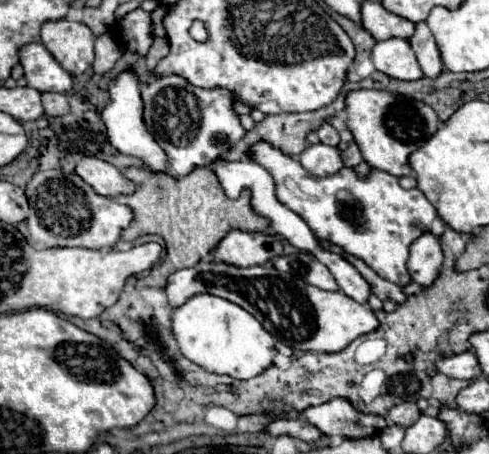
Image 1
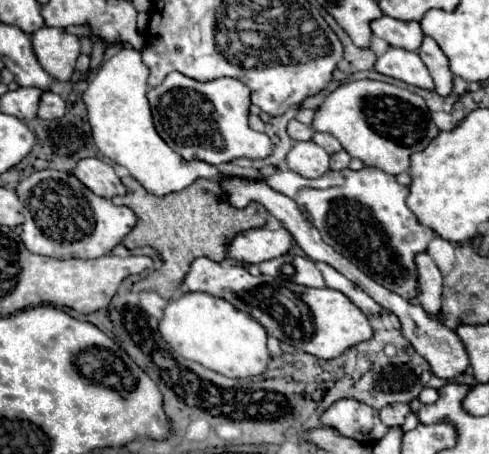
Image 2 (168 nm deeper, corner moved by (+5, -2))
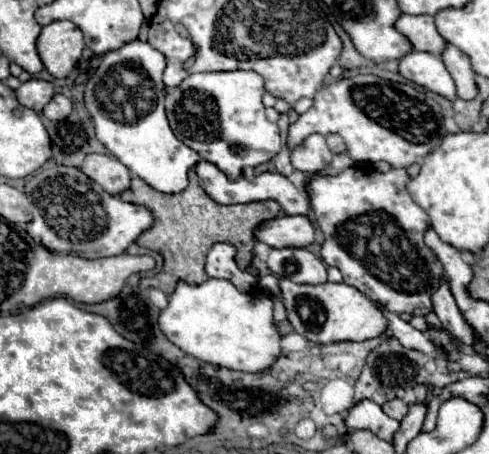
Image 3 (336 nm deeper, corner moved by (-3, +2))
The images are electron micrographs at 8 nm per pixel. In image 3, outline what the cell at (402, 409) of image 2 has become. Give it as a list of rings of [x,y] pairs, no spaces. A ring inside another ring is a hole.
[[[392,399],[386,405],[382,405],[382,409],[384,409],[386,415],[390,415],[396,421],[400,421],[408,413],[408,405],[402,399]]]

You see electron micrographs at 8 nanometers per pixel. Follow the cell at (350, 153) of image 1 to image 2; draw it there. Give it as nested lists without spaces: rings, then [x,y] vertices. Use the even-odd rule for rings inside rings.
[[[338,151],[336,155],[330,157],[330,169],[332,171],[340,171],[340,169],[346,169],[350,163],[350,155],[346,151]]]

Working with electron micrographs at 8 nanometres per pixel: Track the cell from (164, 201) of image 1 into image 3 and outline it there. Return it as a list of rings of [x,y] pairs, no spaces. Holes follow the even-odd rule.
[[[194,171],[190,173],[190,185],[182,193],[166,195],[152,189],[140,177],[132,177],[130,189],[124,191],[120,197],[124,201],[146,207],[154,215],[154,225],[146,229],[136,243],[140,247],[158,251],[164,257],[164,269],[158,275],[142,281],[144,283],[142,287],[156,287],[156,289],[162,289],[166,295],[170,295],[176,289],[178,281],[184,281],[188,285],[198,285],[206,281],[204,261],[206,261],[206,253],[214,243],[234,245],[238,267],[248,269],[252,261],[254,229],[262,221],[274,219],[280,213],[280,205],[276,201],[258,201],[258,203],[246,203],[246,205],[218,205],[200,187],[198,175]]]

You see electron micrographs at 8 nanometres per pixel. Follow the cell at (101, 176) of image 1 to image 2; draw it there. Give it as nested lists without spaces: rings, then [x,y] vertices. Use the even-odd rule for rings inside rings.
[[[80,159],[76,169],[72,171],[92,193],[100,195],[100,197],[116,197],[116,195],[124,195],[126,189],[122,185],[122,181],[118,179],[118,175],[114,173],[114,167],[100,161],[100,159]]]

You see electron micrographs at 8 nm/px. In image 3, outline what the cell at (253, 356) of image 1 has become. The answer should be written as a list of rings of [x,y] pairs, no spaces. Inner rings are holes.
[[[208,279],[200,285],[178,283],[158,325],[164,335],[184,353],[234,371],[260,373],[280,357],[280,335],[272,317],[274,303],[268,295],[240,293],[230,281]]]

